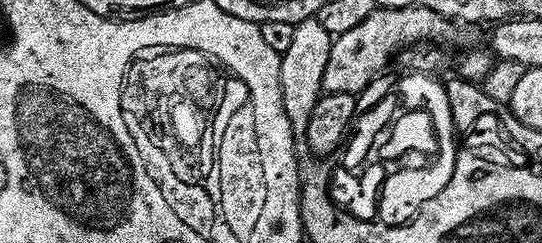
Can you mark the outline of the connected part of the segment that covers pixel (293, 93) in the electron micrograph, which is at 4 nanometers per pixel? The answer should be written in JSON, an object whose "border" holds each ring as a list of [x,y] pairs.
{"border":[[[315,17],[300,21],[294,26],[293,41],[289,49],[279,58],[281,67],[281,99],[285,107],[285,115],[289,115],[289,123],[293,127],[293,135],[299,139],[295,142],[295,152],[303,155],[308,152],[306,140],[309,127],[309,115],[313,115],[313,107],[319,102],[323,93],[323,76],[325,63],[329,63],[329,51],[333,40],[331,34],[321,27]]]}

